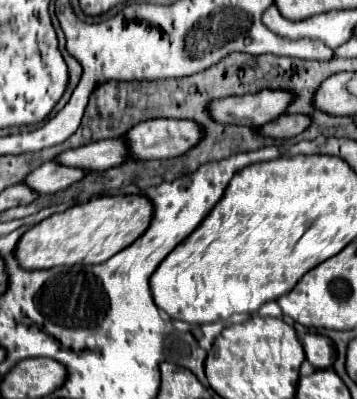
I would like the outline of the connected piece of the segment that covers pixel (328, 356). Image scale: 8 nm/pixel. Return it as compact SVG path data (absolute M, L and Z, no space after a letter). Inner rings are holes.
M308 333L302 339L302 347L306 353L306 361L310 361L310 365L314 369L330 369L332 367L332 345L330 345L328 337Z

